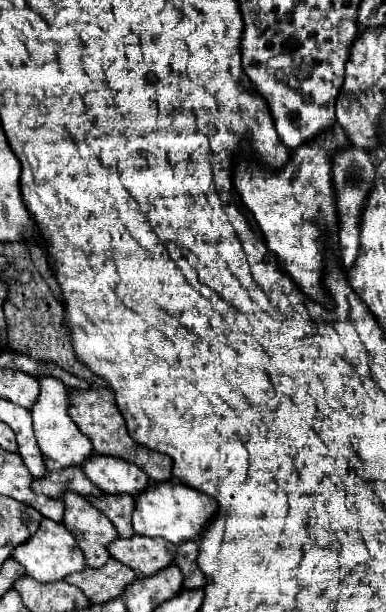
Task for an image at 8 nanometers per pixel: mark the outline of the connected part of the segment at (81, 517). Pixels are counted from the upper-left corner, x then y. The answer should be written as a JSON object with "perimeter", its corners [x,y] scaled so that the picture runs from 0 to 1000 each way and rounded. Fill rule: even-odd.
{"perimeter":[[[171,804],[161,807],[161,820],[161,856],[192,873],[207,899],[218,902],[223,925],[264,925],[285,912],[275,892],[306,879],[306,873],[295,873],[295,859],[285,859],[285,850],[259,833],[244,833],[244,827],[233,827],[233,820],[207,807]]]}

